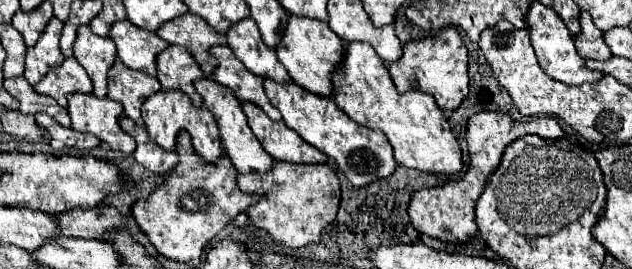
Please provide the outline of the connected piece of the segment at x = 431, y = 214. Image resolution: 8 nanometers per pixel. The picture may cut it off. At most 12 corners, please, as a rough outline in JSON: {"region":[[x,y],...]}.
{"region":[[503,112],[467,122],[469,170],[413,194],[409,220],[447,244],[477,236],[475,202],[505,146],[567,136],[551,116]]}

